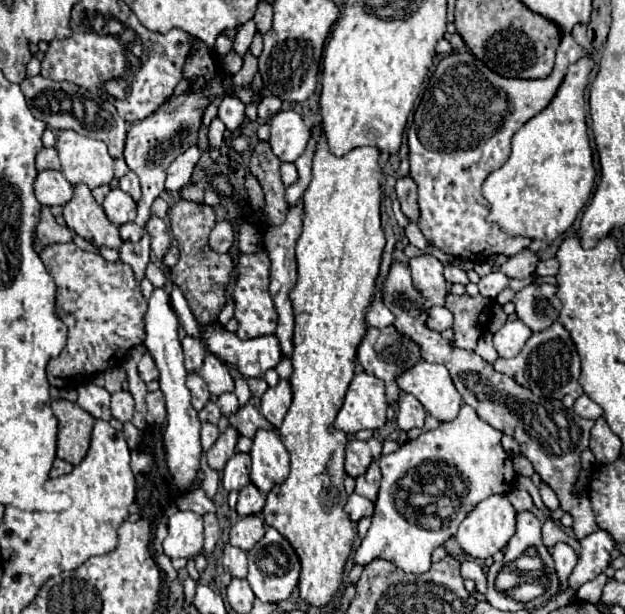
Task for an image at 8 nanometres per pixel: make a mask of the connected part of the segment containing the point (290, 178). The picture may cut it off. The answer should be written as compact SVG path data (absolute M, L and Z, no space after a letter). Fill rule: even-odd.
M283 162L281 164L281 174L283 174L283 184L285 186L291 186L291 184L295 184L297 182L297 168L295 168L295 164L287 164L287 162Z

